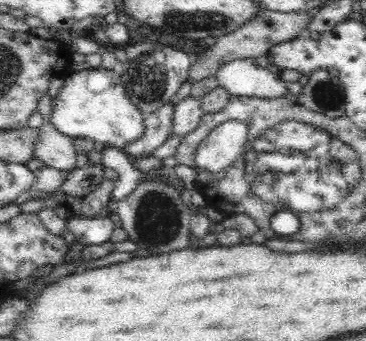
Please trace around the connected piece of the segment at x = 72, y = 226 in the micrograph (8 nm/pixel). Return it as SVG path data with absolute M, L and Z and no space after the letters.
M71 215L66 223L75 240L83 246L102 245L109 241L115 229L109 216L86 218L81 215Z

